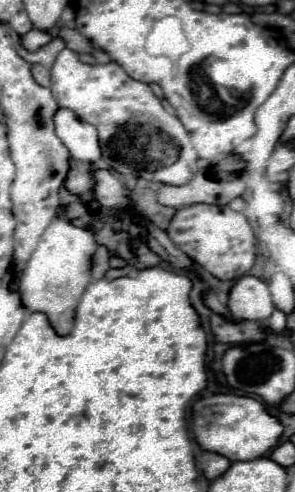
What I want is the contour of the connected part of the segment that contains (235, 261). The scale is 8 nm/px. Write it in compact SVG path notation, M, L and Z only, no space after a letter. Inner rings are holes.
M190 205L182 207L168 227L170 239L190 259L200 263L218 279L238 279L254 265L254 231L248 219L228 205Z

